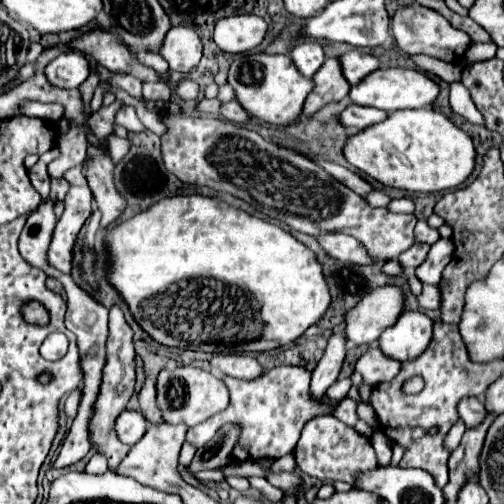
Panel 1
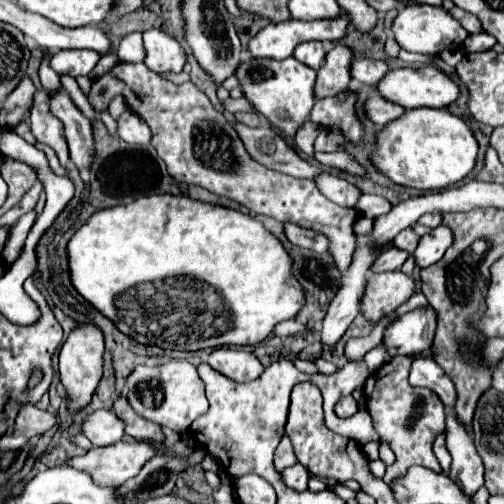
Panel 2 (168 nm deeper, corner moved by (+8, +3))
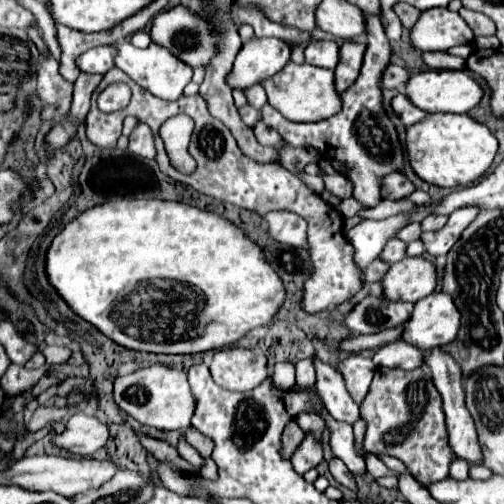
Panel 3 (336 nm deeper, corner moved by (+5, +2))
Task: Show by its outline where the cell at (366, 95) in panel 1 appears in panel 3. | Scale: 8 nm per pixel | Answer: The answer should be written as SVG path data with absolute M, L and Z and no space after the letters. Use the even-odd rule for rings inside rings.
M425 70L419 74L411 74L405 84L405 96L425 112L465 114L479 104L483 90L465 70Z

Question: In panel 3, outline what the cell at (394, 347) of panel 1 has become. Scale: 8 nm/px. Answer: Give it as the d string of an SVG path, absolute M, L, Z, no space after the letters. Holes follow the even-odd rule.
M433 292L429 296L425 296L423 300L419 300L415 304L415 310L411 314L411 318L403 324L403 332L401 338L413 346L419 346L423 352L429 352L433 348L439 348L443 344L449 344L457 332L459 332L459 310L455 308L453 300L449 294L441 294L441 292Z

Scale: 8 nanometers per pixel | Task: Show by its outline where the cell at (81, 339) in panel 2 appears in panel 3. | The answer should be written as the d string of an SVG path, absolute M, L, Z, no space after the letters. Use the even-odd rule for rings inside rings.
M47 346L43 350L43 356L47 358L47 364L53 364L53 362L67 362L71 358L71 350L65 348L65 346Z

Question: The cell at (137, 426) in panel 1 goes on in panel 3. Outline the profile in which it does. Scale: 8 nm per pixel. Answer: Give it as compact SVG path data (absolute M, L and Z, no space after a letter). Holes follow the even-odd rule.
M75 412L67 422L65 432L61 436L55 434L55 444L73 454L91 456L105 446L109 436L107 424L103 424L99 418L85 412Z

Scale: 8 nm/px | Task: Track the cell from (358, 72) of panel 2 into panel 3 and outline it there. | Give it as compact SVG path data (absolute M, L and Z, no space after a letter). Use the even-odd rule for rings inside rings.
M389 64L381 74L383 88L397 88L401 90L405 86L405 80L409 78L409 72L397 64Z

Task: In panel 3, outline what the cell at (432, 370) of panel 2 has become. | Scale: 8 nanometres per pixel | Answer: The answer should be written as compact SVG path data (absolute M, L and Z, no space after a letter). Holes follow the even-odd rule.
M397 340L397 342L389 342L383 348L379 348L373 356L373 362L375 366L415 370L425 364L425 356L423 356L423 350L419 350L417 346Z

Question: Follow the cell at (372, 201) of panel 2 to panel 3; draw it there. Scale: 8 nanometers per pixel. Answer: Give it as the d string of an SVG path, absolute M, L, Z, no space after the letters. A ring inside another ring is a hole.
M347 198L347 200L343 200L343 202L337 206L337 210L339 210L341 214L345 214L345 218L351 218L351 216L359 214L361 210L365 210L365 206L363 206L361 202L355 202L355 198Z

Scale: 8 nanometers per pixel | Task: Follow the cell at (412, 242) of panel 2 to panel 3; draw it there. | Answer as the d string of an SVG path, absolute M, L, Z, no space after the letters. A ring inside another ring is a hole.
M393 238L385 246L385 250L383 250L383 254L379 258L385 260L385 262L389 262L389 264L395 264L395 262L401 262L405 258L405 254L407 254L407 242L403 242L399 238Z

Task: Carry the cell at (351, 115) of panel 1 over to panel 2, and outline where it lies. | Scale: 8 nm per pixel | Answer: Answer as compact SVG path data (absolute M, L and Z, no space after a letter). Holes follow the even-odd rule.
M372 95L368 101L366 101L366 115L378 125L378 127L384 127L388 125L390 121L402 117L406 113L404 107L384 99L382 95Z

